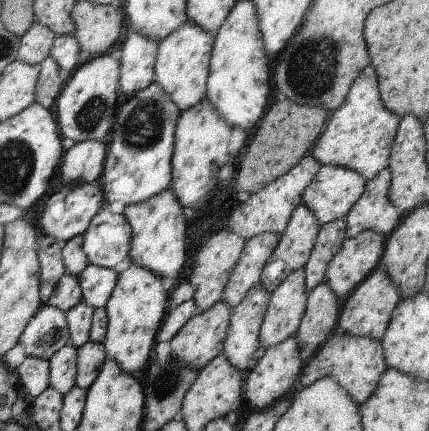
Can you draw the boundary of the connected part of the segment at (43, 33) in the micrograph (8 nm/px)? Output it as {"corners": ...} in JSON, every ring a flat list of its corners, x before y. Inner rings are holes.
{"corners":[[36,21,21,37,19,59,27,64,41,64,51,56,51,49,54,47,58,35,52,28]]}

